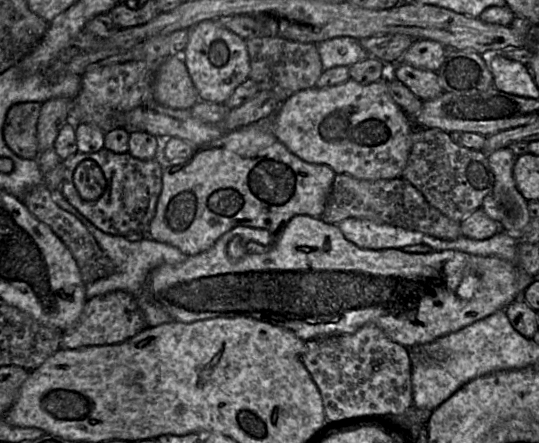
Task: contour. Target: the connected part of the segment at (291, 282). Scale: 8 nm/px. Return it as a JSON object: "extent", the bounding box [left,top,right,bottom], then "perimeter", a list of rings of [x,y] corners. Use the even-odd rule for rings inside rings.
{"extent":[149,215,522,348],"perimeter":[[[308,215],[294,216],[287,223],[279,236],[273,239],[269,245],[270,249],[265,253],[248,253],[241,259],[230,259],[227,254],[227,247],[230,240],[235,236],[245,237],[245,235],[248,235],[246,232],[250,231],[251,228],[252,227],[246,226],[234,227],[221,235],[208,250],[188,256],[184,262],[179,264],[162,264],[156,267],[150,274],[149,283],[153,303],[165,310],[173,318],[173,321],[191,323],[197,320],[215,317],[247,317],[290,330],[303,341],[312,340],[314,338],[324,338],[330,335],[352,334],[366,324],[374,324],[380,328],[389,339],[409,348],[432,342],[437,338],[459,331],[476,321],[494,314],[498,310],[504,310],[513,301],[521,299],[522,297],[518,291],[516,266],[506,260],[498,257],[475,256],[455,250],[442,252],[433,251],[426,254],[405,253],[400,249],[365,250],[348,241],[336,224],[328,224],[319,217],[311,217]]]}

